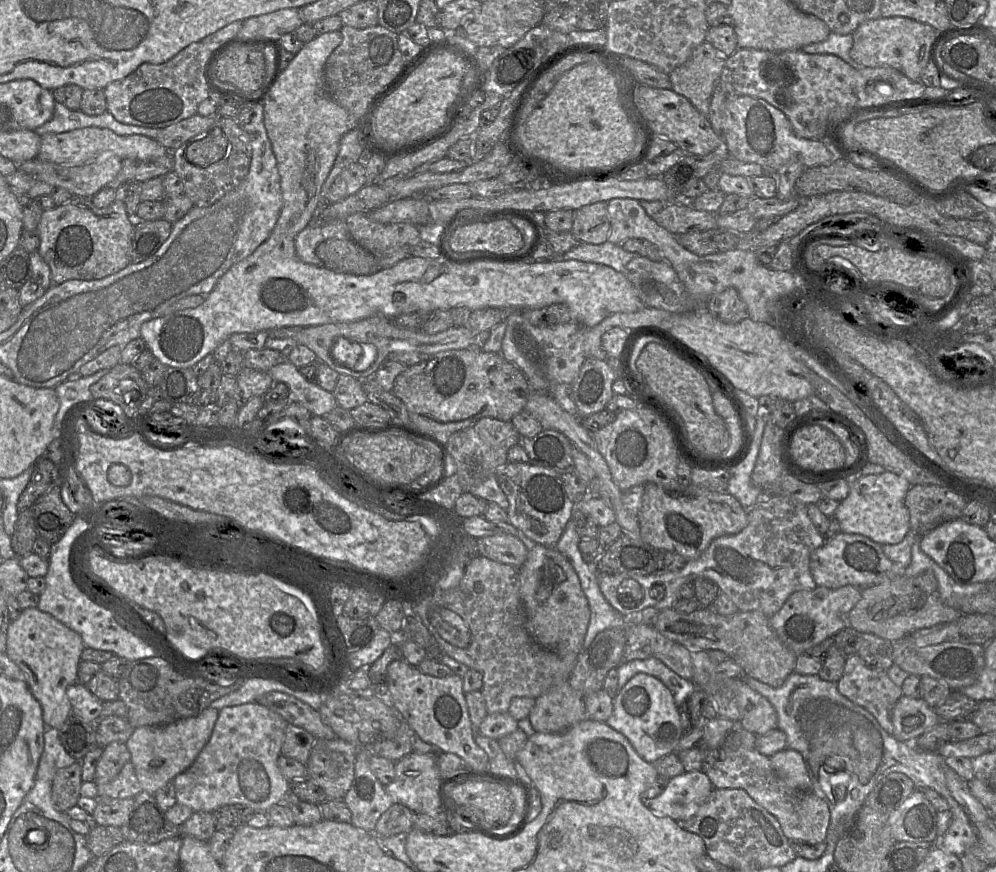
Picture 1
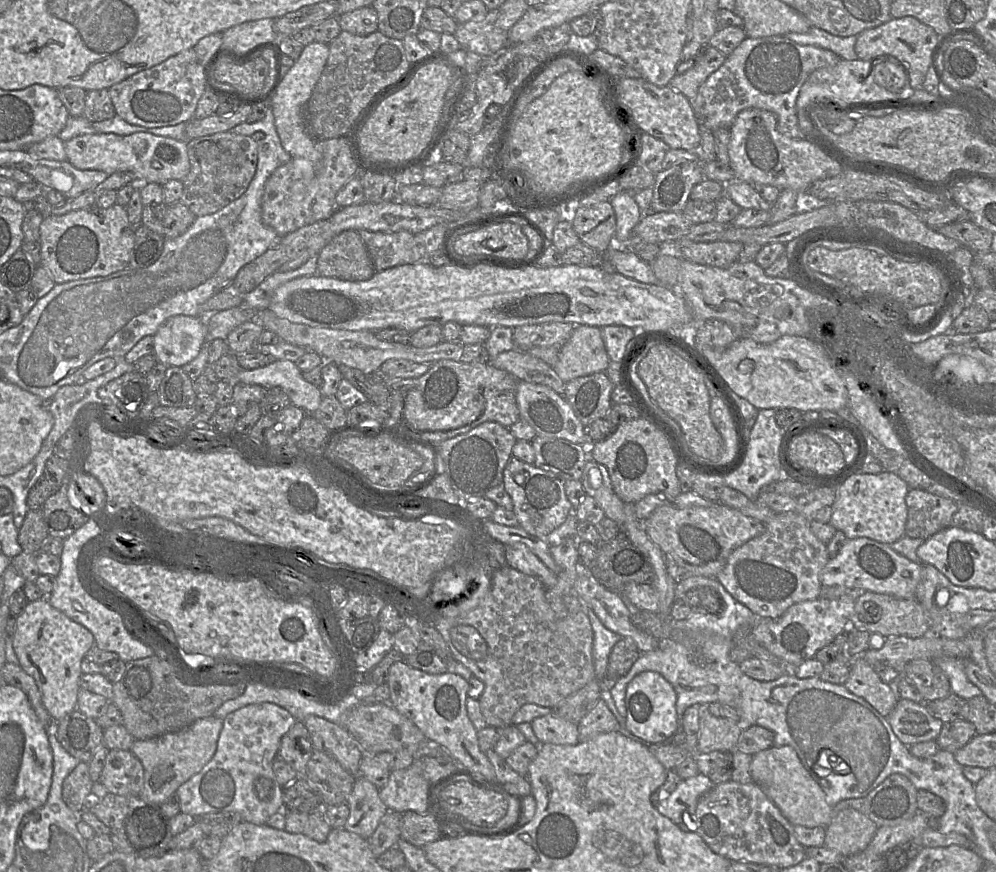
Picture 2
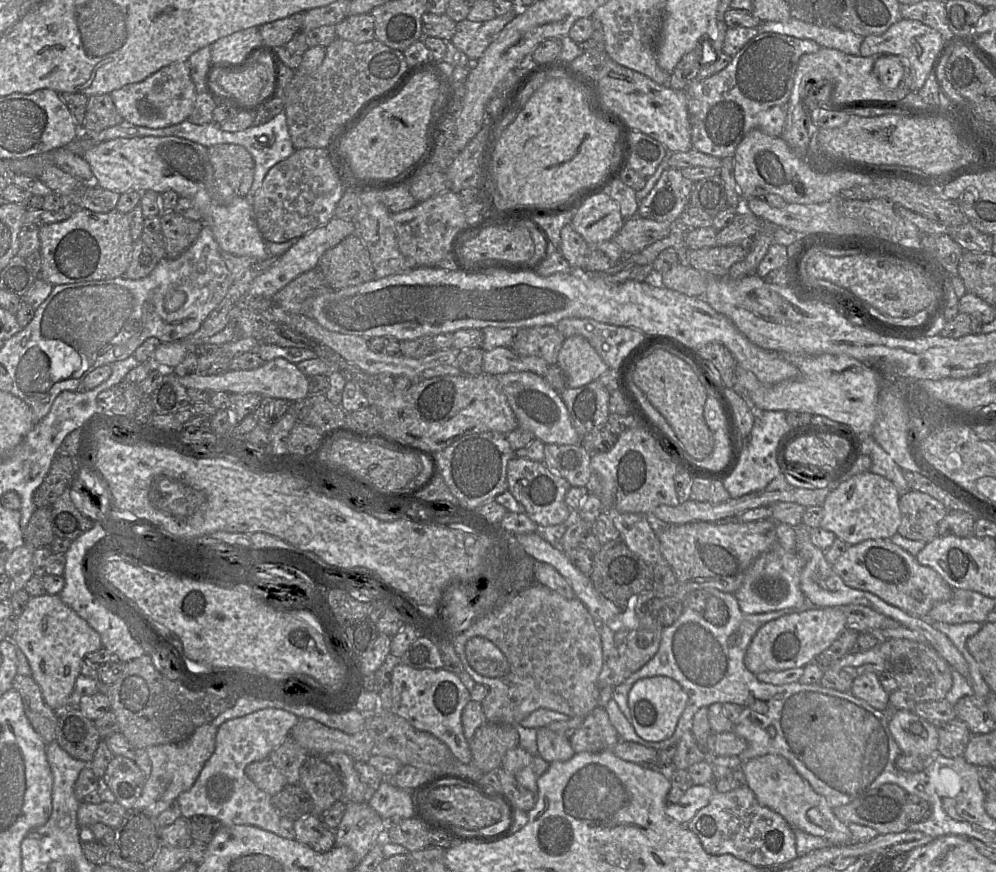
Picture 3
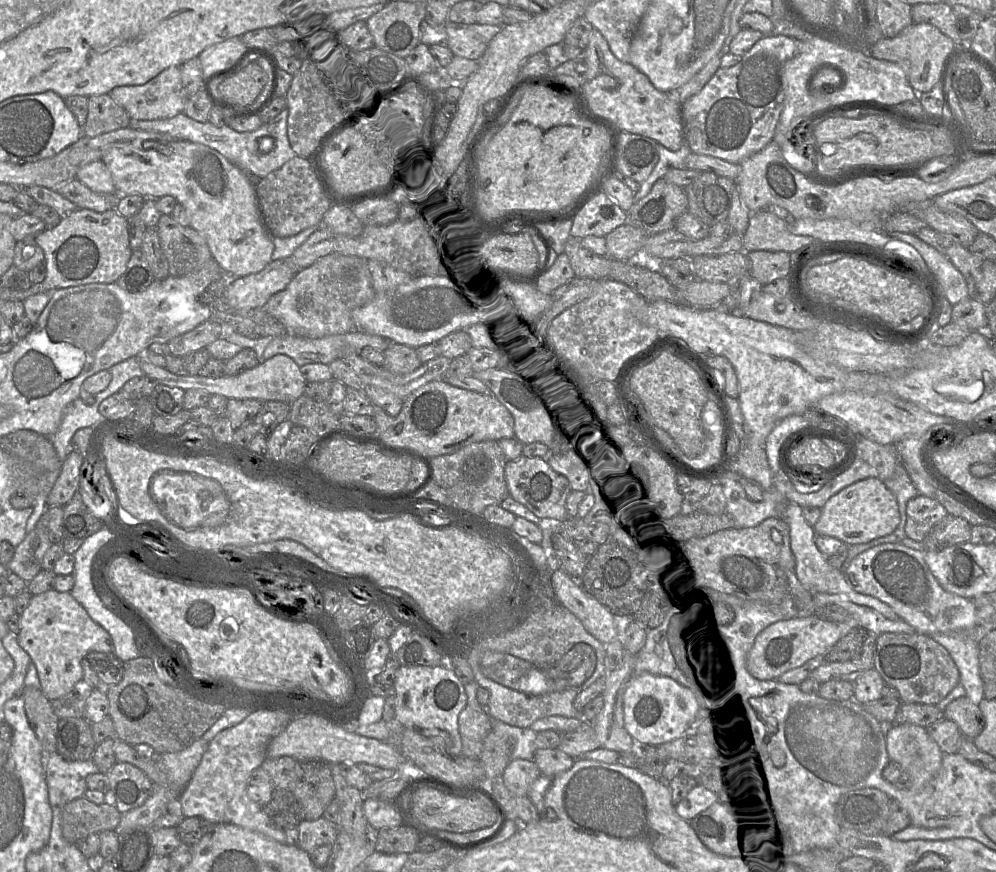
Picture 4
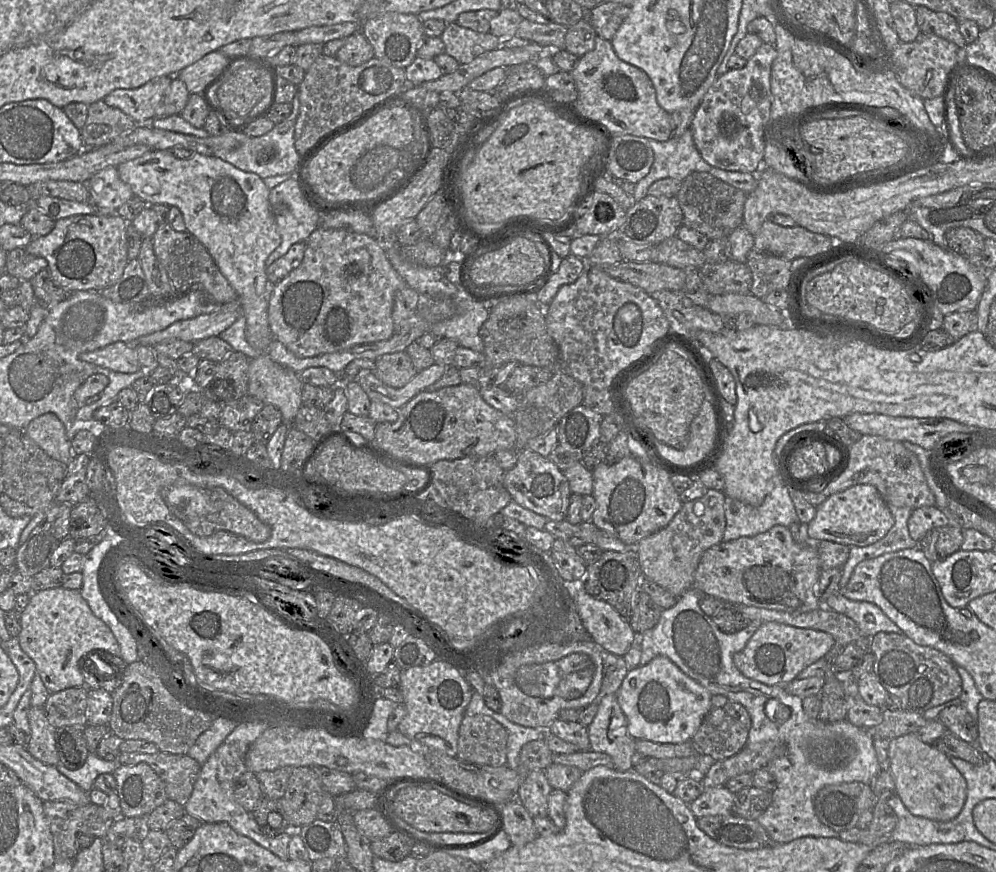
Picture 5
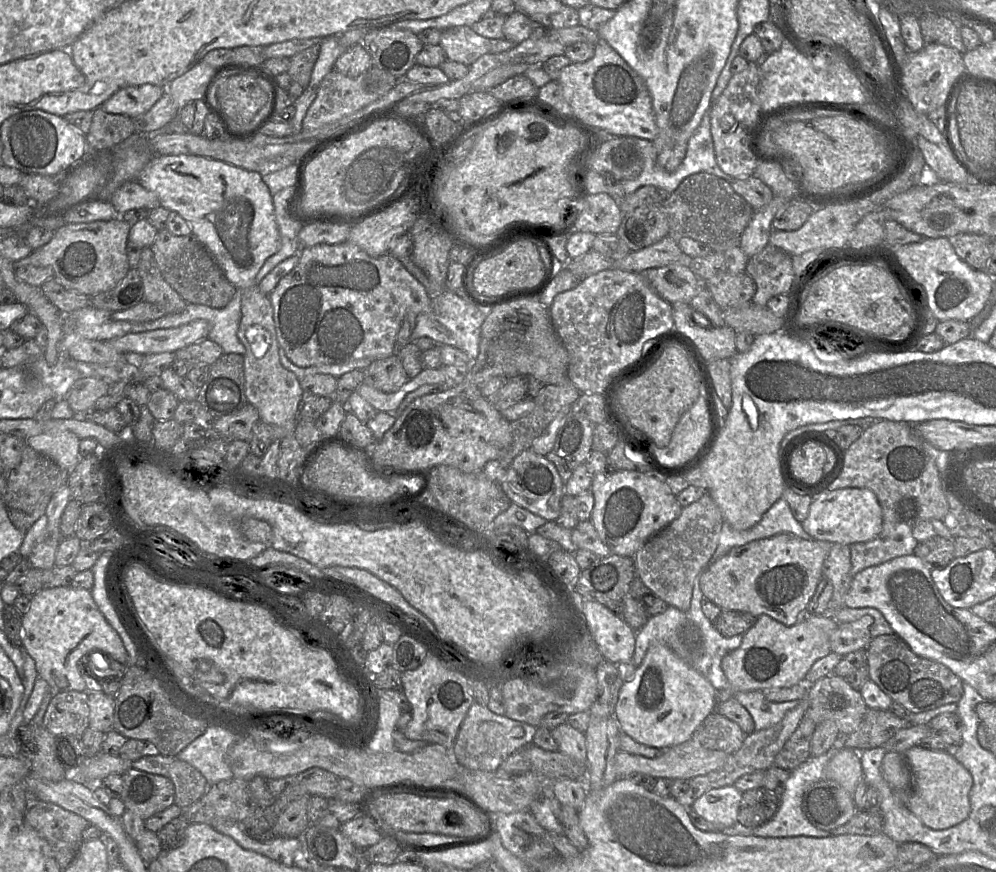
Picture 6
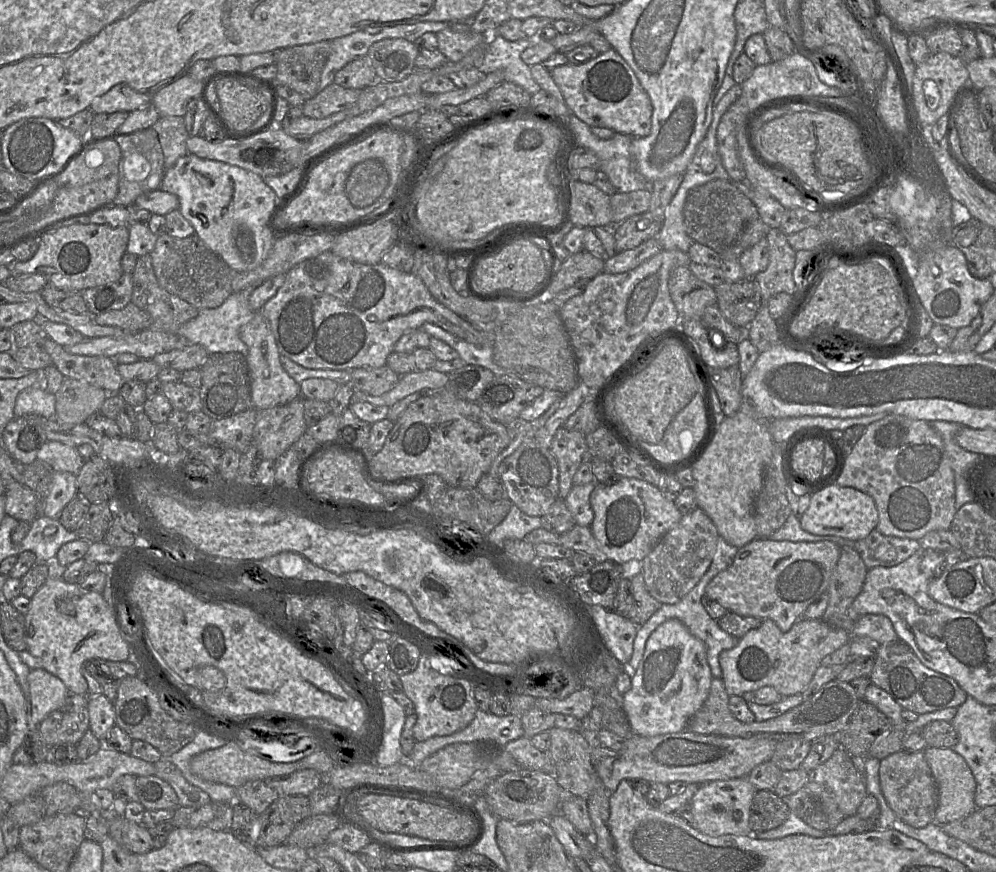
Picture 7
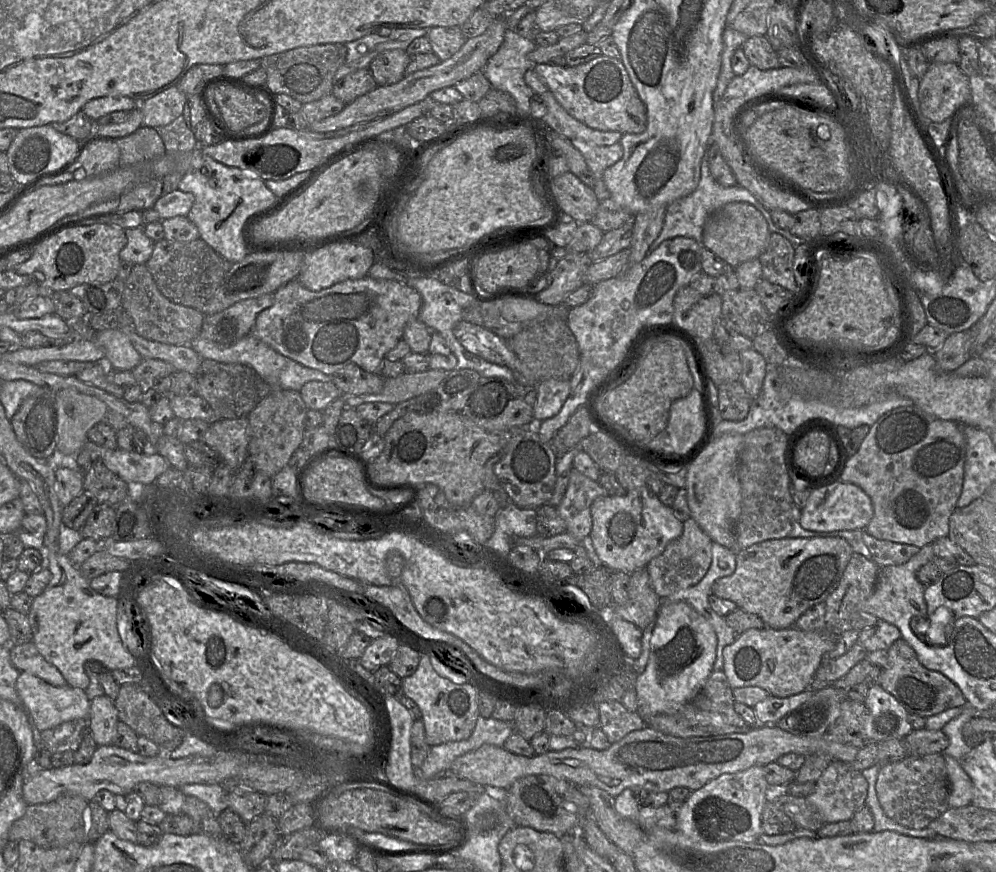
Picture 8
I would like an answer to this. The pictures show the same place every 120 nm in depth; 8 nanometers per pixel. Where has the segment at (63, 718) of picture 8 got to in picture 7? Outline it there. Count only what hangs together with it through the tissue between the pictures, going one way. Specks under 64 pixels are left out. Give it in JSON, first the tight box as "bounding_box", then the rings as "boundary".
{"bounding_box":[28,669,71,725],"boundary":[[[33,669],[28,675],[30,718],[39,725],[50,713],[61,708],[71,694],[65,684],[45,669]]]}

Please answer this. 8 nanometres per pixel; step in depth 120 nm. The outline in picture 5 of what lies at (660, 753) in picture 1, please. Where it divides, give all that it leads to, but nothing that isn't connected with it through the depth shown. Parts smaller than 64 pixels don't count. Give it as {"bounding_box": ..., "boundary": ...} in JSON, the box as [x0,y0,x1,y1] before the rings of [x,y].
{"bounding_box":[618,656,712,744],"boundary":[[[666,656],[629,670],[618,692],[619,705],[627,718],[629,735],[656,743],[680,744],[692,738],[712,709],[712,694],[686,675]]]}

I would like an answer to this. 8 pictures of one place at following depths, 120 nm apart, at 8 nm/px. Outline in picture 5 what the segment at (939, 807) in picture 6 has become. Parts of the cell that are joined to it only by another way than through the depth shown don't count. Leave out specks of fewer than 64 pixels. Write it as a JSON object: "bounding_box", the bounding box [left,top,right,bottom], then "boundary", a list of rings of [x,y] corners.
{"bounding_box":[888,733,967,822],"boundary":[[[915,733],[890,740],[888,770],[895,781],[895,794],[913,815],[947,822],[961,812],[967,794],[965,778],[948,755],[934,745],[922,742]]]}

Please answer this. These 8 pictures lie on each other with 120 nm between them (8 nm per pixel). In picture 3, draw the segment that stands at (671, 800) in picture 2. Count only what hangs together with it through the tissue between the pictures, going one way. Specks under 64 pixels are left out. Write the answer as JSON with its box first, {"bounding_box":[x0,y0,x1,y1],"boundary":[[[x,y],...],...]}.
{"bounding_box":[666,784,716,825],"boundary":[[[693,784],[678,803],[668,803],[666,813],[681,825],[690,822],[696,813],[707,806],[716,791],[712,785]]]}

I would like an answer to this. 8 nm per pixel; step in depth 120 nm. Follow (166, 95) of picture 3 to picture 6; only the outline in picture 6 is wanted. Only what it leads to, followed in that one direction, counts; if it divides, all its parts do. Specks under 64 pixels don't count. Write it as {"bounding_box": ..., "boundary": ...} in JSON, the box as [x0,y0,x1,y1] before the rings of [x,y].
{"bounding_box":[102,84,166,119],"boundary":[[[153,84],[119,89],[102,104],[111,114],[123,114],[133,119],[149,111],[165,93],[166,87]]]}

